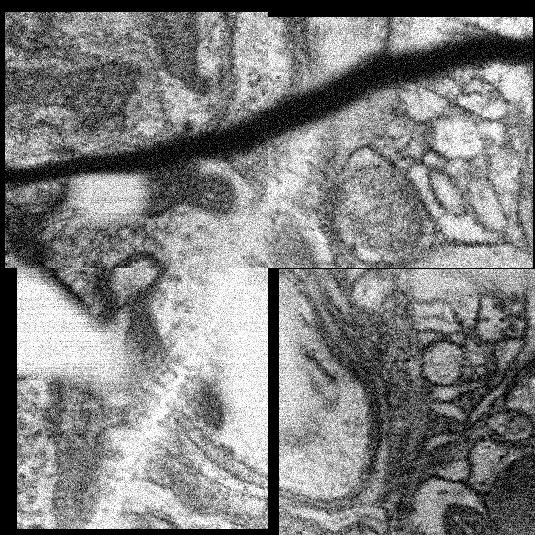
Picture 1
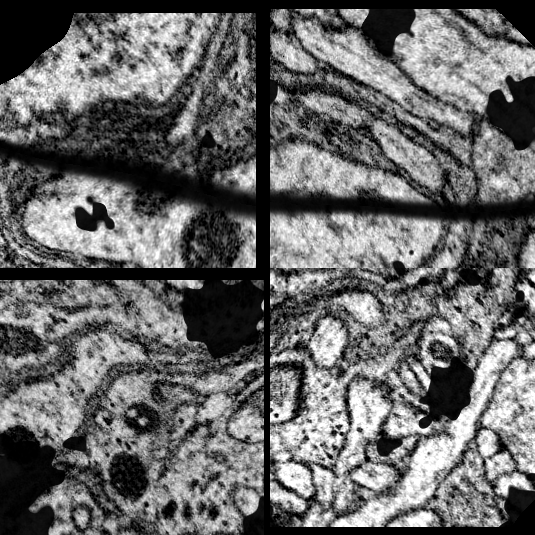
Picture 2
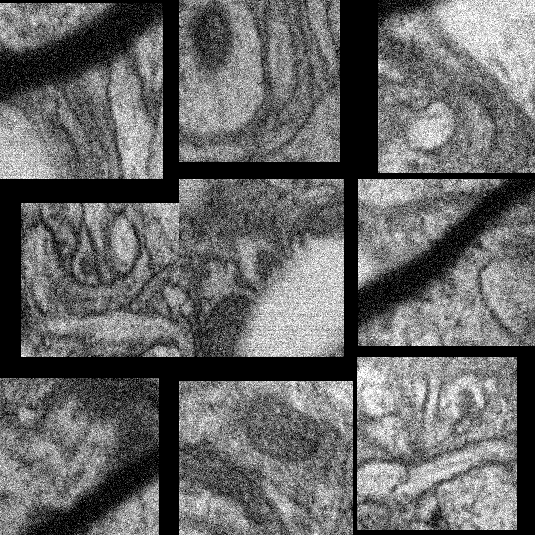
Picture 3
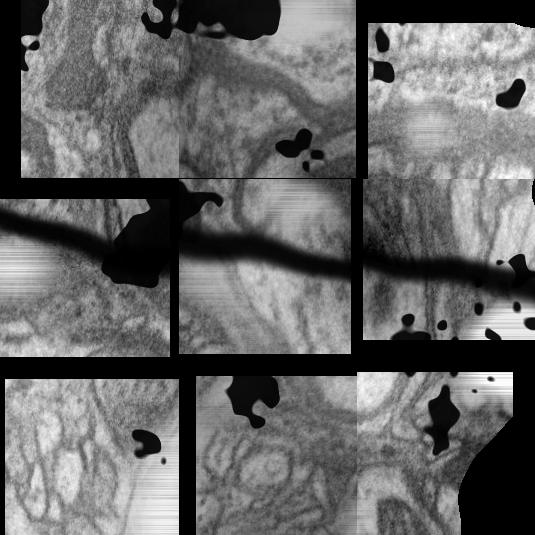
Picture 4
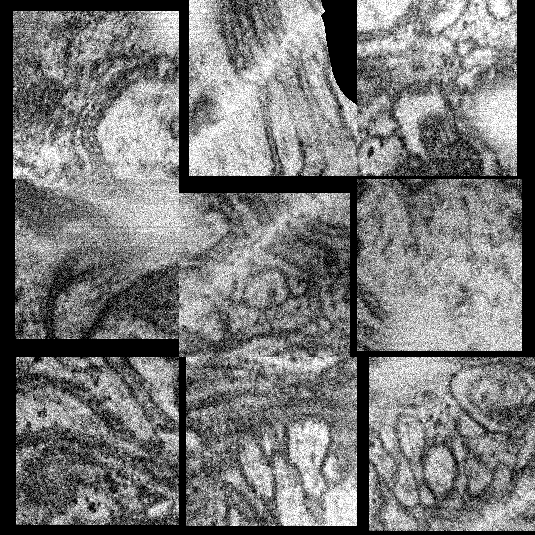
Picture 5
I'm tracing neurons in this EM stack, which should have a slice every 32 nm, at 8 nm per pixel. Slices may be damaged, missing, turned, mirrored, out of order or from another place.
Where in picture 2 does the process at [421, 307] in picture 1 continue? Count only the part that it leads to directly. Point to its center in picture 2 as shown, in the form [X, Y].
[409, 378]

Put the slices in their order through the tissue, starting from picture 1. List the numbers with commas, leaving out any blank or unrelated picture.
1, 4, 5, 3, 2

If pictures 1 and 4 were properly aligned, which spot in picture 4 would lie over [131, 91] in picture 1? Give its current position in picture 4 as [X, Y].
[68, 107]

